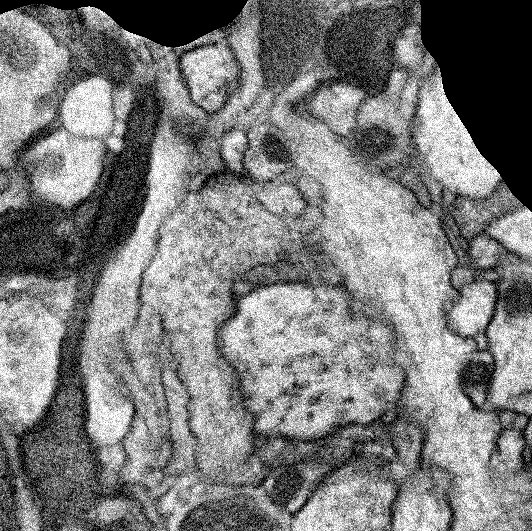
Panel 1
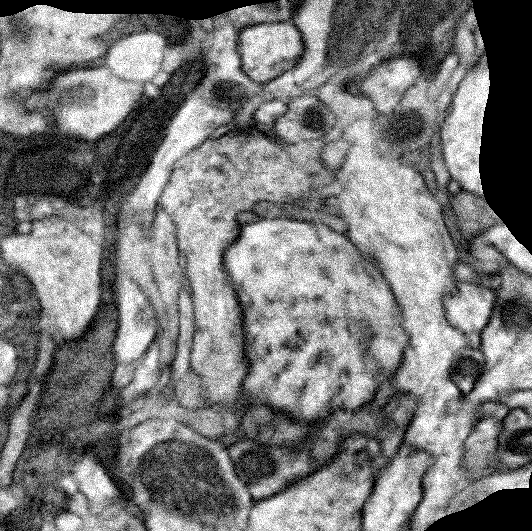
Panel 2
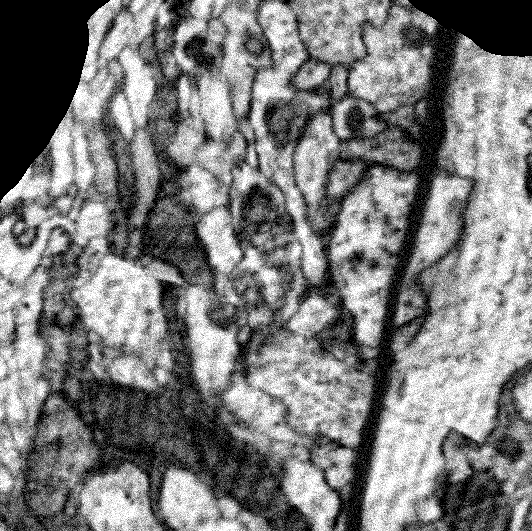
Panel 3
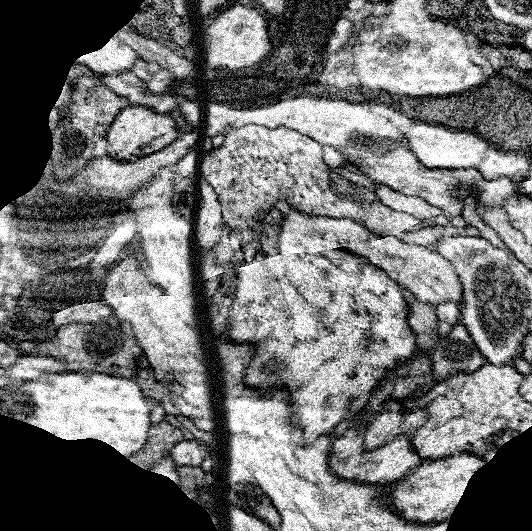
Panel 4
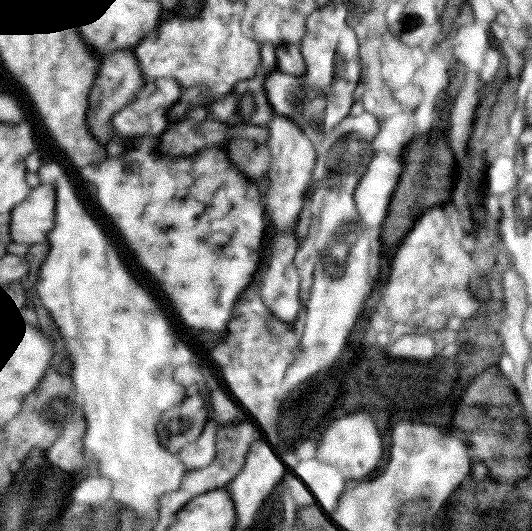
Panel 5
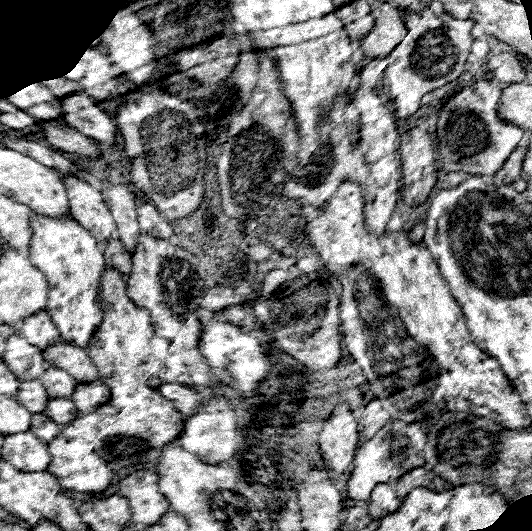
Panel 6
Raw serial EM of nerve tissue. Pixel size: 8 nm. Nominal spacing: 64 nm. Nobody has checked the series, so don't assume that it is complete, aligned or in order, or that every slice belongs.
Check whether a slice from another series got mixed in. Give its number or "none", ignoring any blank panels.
6

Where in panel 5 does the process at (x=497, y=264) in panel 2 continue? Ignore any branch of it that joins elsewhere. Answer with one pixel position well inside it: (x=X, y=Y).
(x=12, y=267)

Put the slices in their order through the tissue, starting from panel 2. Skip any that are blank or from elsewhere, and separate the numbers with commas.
2, 1, 4, 5, 3

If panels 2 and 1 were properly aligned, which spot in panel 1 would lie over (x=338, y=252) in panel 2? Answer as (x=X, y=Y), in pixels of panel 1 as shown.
(x=336, y=306)

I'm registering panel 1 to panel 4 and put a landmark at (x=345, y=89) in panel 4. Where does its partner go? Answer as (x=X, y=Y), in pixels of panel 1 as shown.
(x=73, y=307)

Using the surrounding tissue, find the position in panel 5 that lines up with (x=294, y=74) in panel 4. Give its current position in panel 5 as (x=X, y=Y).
(x=357, y=369)

